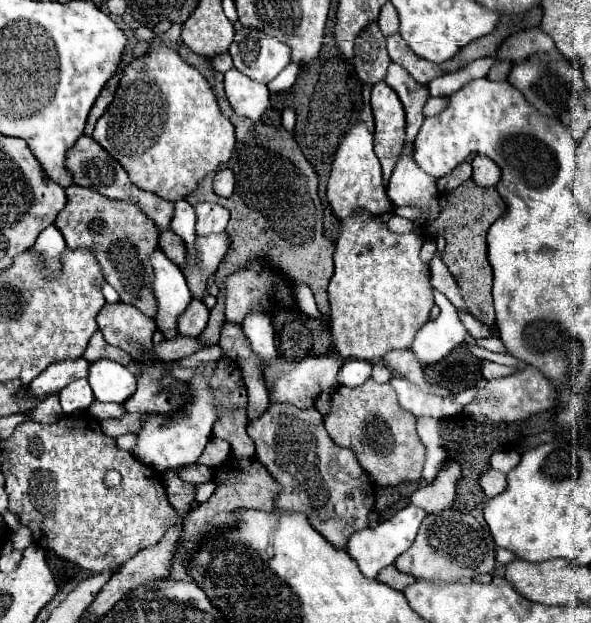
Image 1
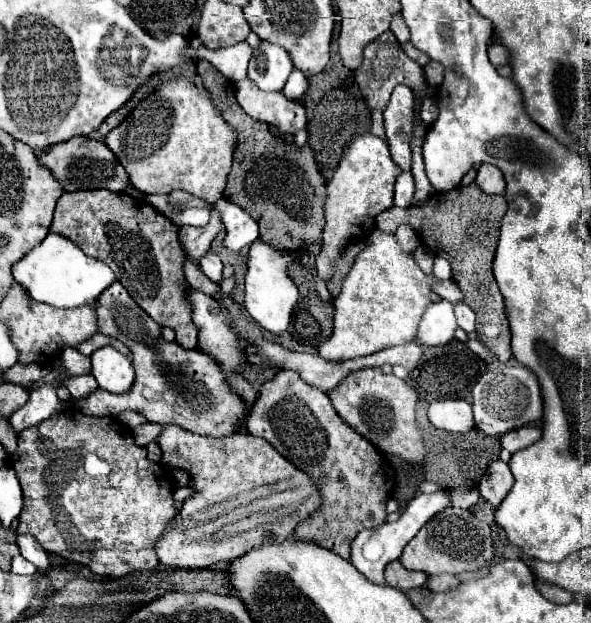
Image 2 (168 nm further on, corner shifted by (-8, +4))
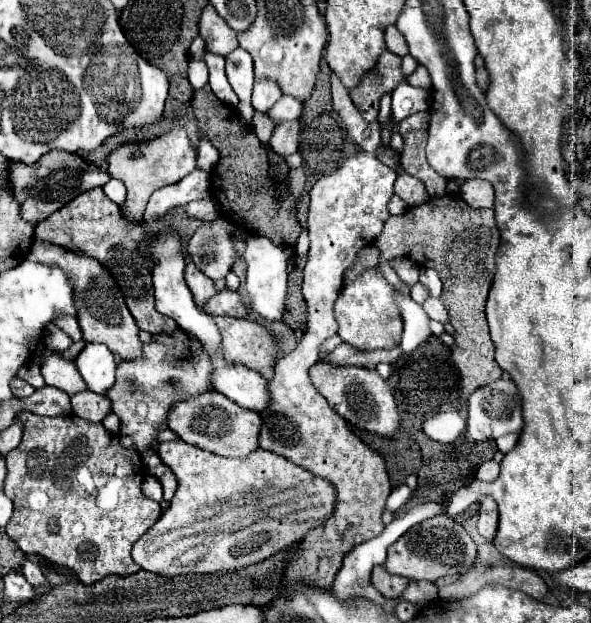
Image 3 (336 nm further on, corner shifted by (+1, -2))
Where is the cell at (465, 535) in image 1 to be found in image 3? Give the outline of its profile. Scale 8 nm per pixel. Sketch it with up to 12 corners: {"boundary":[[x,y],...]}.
{"boundary":[[450,515],[408,529],[384,567],[412,581],[464,575],[476,545]]}

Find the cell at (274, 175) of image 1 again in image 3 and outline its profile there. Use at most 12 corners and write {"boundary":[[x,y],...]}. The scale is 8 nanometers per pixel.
{"boundary":[[210,85],[198,129],[220,151],[210,199],[246,235],[292,247],[304,169],[268,173],[256,133]]}

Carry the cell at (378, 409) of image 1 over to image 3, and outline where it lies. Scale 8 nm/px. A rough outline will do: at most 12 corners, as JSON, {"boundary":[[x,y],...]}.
{"boundary":[[310,367],[350,425],[394,437],[400,413],[376,369]]}

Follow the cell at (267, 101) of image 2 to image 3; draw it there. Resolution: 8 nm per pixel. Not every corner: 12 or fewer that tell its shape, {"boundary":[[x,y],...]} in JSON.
{"boundary":[[276,123],[272,151],[290,155],[298,151],[300,123]]}

